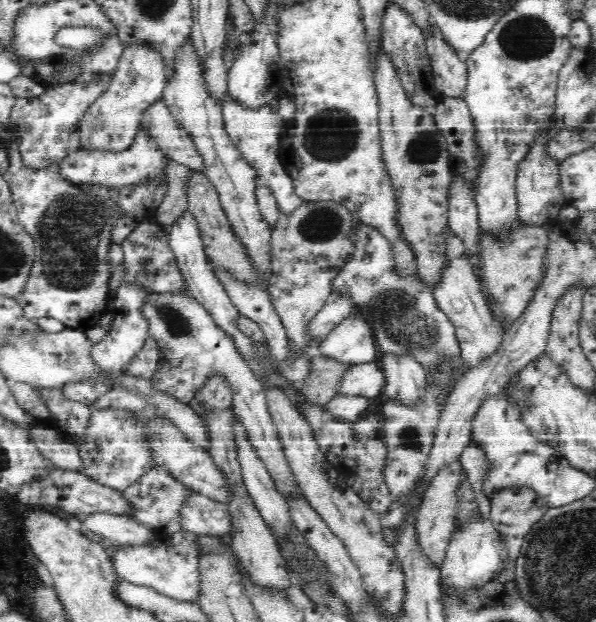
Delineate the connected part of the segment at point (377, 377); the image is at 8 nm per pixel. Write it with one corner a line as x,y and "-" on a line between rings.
379,361
352,365
341,375
341,382
335,387
337,396
360,396
368,399
376,397
383,393
384,378

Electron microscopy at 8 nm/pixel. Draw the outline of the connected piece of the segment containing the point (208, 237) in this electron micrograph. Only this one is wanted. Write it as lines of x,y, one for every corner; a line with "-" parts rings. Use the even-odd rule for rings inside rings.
189,168
186,181
186,196
189,200
188,212
194,215
200,227
207,258
218,266
228,268
236,278
259,284
258,280
256,280
256,275
254,275
254,267
250,266
250,259
246,258
246,251
242,250
242,245
236,242
234,233
230,230
218,191
202,170
198,171
198,169

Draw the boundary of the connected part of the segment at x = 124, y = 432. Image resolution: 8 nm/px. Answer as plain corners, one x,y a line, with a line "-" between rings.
116,410
93,412
86,444
79,448
82,471
90,478
121,491
134,484
147,470
152,468
150,453
143,441
143,432
137,426
137,420
130,413

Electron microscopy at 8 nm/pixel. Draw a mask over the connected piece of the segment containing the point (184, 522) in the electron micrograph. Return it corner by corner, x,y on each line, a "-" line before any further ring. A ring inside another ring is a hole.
187,487
183,489
183,496
183,504
179,509
179,523
182,529
194,534
232,535
230,516
227,515
224,503

